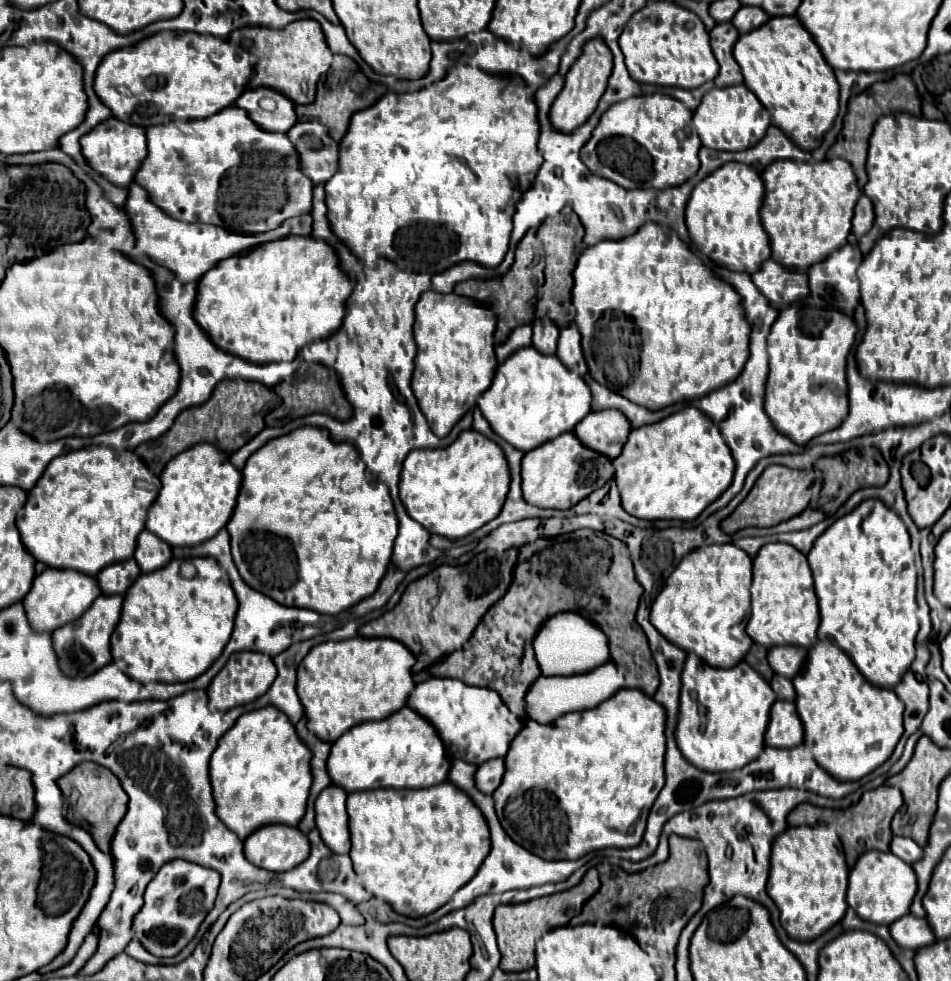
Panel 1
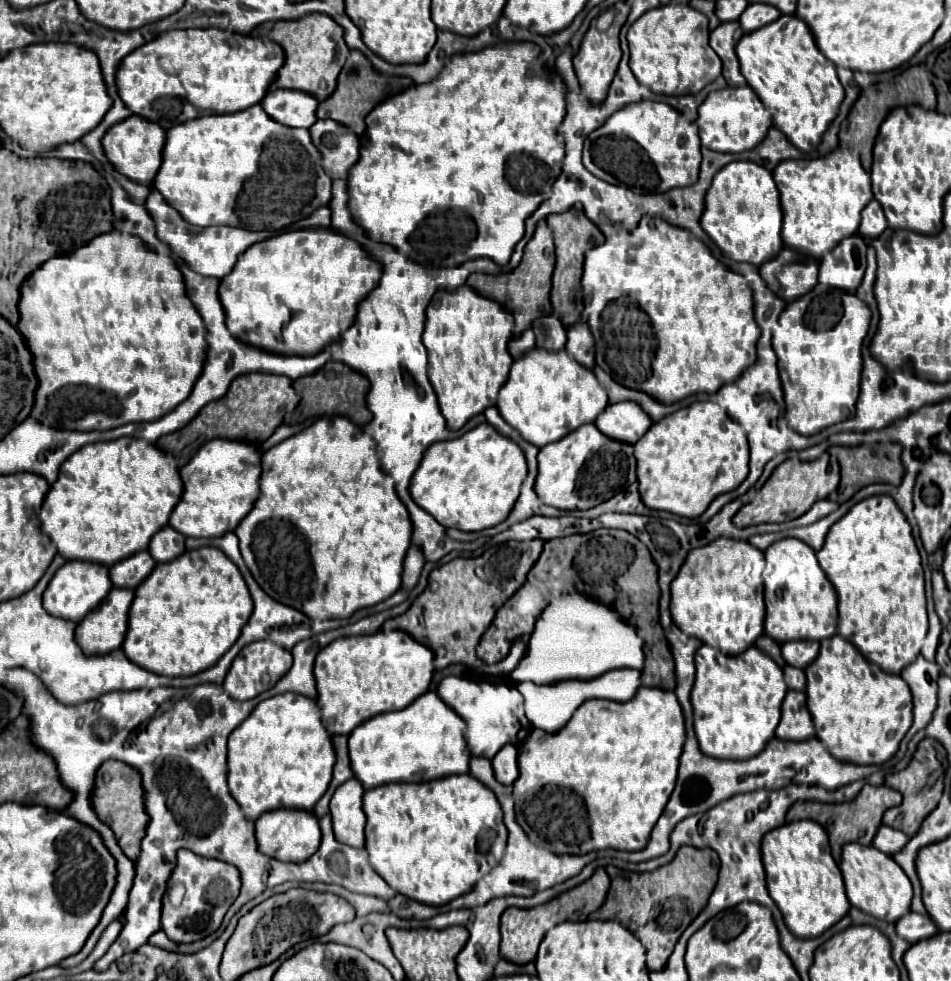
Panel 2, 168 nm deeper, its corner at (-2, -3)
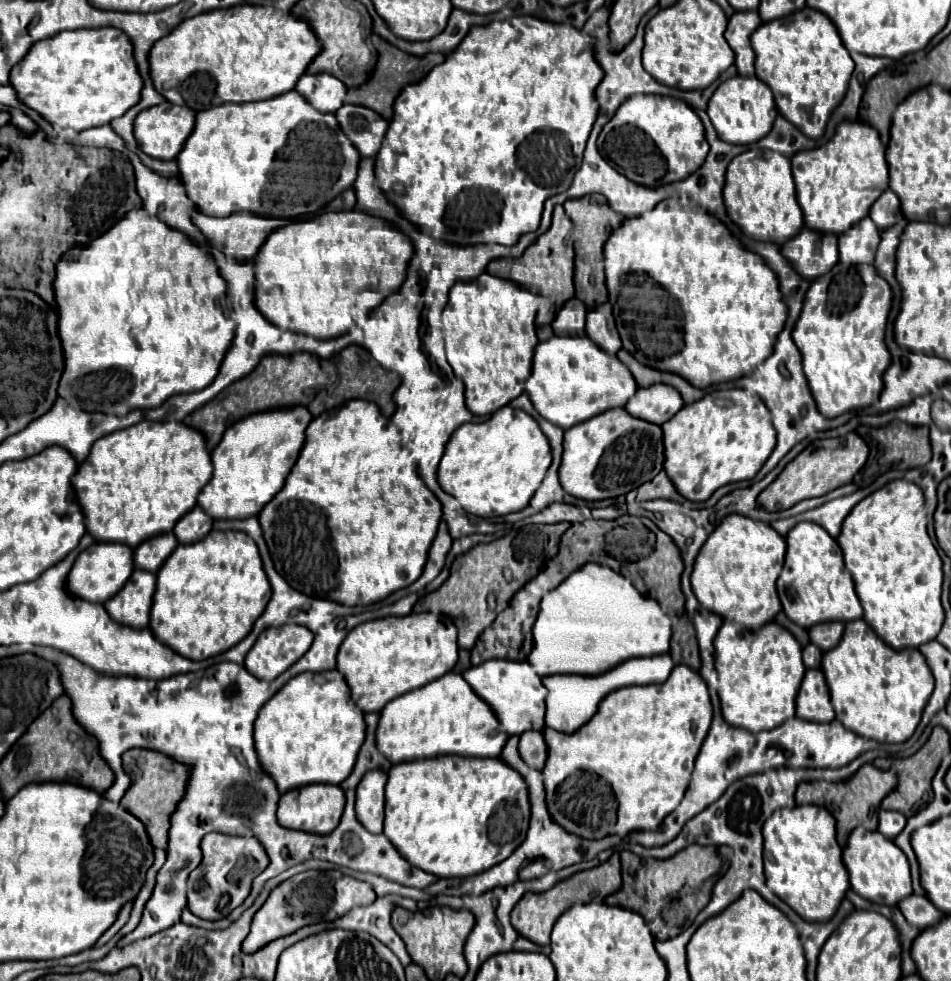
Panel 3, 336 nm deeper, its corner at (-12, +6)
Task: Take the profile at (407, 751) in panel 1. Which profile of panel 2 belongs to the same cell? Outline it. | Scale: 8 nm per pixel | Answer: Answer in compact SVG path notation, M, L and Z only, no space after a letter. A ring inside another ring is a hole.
M434 691L424 693L406 709L400 709L398 713L380 713L378 717L372 717L370 721L358 725L358 729L354 729L354 733L350 735L348 749L350 749L352 771L356 779L362 781L364 789L372 789L384 783L400 783L400 781L406 783L432 781L432 779L470 771L470 747L464 737L464 721Z

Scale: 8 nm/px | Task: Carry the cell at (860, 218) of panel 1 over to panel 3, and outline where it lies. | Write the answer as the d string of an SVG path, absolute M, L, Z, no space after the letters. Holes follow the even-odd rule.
M886 190L870 208L870 218L874 220L874 224L880 230L886 230L890 226L894 226L896 222L902 220L902 212L900 212L900 202L898 196L892 190Z

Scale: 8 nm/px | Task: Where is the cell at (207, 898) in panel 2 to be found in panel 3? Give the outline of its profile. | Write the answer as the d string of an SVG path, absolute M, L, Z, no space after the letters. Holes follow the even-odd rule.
M210 832L202 838L202 862L188 876L188 910L202 920L220 920L238 908L250 894L252 880L268 866L268 856L252 836Z

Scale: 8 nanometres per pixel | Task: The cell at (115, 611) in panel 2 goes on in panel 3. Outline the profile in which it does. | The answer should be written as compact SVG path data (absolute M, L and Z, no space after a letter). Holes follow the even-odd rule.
M134 570L126 586L112 596L104 608L114 622L130 628L146 628L150 620L150 606L154 594L156 574Z

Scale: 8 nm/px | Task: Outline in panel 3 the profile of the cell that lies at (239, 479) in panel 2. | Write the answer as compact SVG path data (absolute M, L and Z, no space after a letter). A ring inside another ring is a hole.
M296 406L260 412L232 424L228 432L224 432L220 444L212 450L212 478L202 488L196 506L214 520L256 516L284 486L284 478L296 462L304 442L304 428L310 420L312 414L304 406Z

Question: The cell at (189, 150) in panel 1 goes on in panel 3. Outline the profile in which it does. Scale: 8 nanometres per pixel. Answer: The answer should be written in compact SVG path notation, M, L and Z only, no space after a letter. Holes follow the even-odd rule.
M298 92L246 104L220 104L196 114L196 124L176 156L180 180L188 198L206 216L252 212L266 218L296 218L322 210L340 192L348 190L358 172L360 154L338 128L334 114L314 110Z

